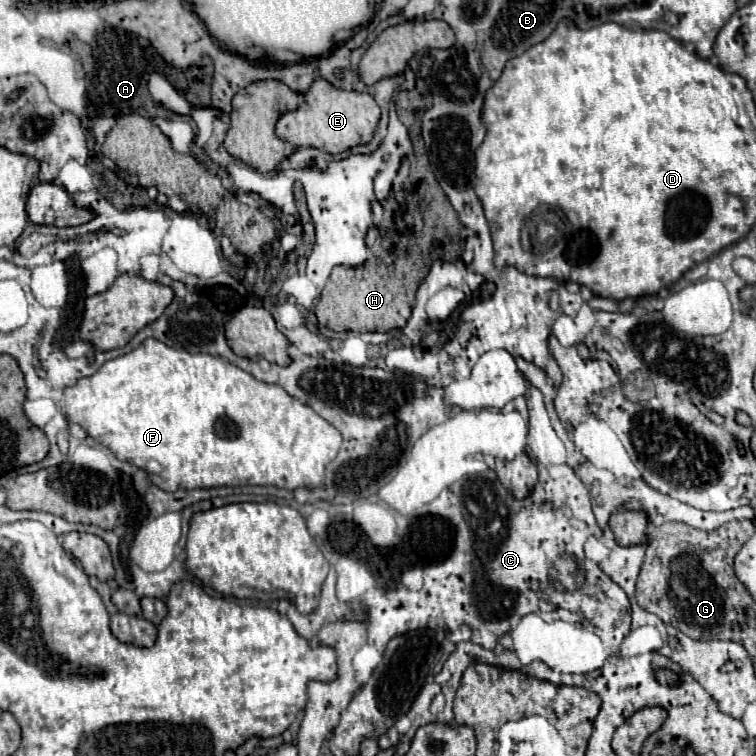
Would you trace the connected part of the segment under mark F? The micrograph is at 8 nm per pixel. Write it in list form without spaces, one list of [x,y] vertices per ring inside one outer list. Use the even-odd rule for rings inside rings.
[[[145,339],[137,349],[131,353],[125,353],[117,359],[109,359],[101,365],[97,373],[91,377],[81,377],[75,385],[65,389],[65,415],[69,421],[79,423],[89,437],[93,437],[97,443],[107,445],[121,461],[131,461],[139,469],[147,471],[149,481],[163,491],[175,491],[177,487],[181,489],[197,489],[197,487],[237,487],[237,485],[275,485],[281,489],[297,489],[301,485],[305,487],[319,487],[325,477],[325,467],[329,461],[335,459],[339,447],[341,447],[341,433],[327,423],[323,417],[319,417],[309,405],[303,405],[295,397],[291,397],[281,385],[275,383],[265,383],[255,379],[251,373],[239,369],[237,365],[229,363],[227,359],[221,359],[217,355],[207,355],[207,353],[187,353],[183,349],[173,349],[159,339]]]

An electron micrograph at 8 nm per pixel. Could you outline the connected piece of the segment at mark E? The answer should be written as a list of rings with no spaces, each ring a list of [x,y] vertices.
[[[317,77],[307,93],[303,93],[303,103],[287,111],[277,121],[277,135],[295,147],[317,147],[331,155],[345,149],[371,141],[379,123],[379,105],[373,95],[361,91],[345,91],[333,87],[327,79]]]

